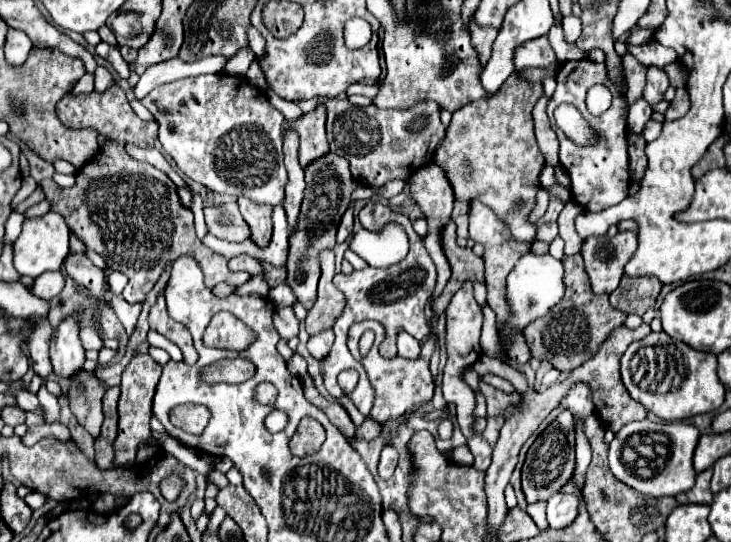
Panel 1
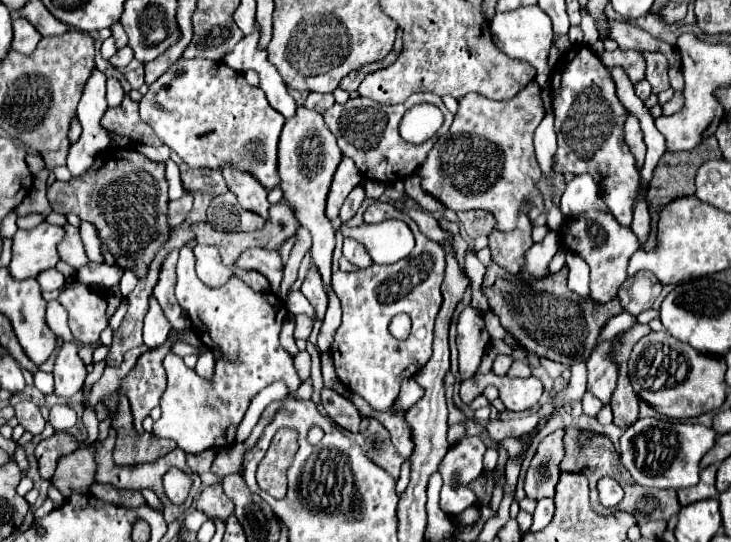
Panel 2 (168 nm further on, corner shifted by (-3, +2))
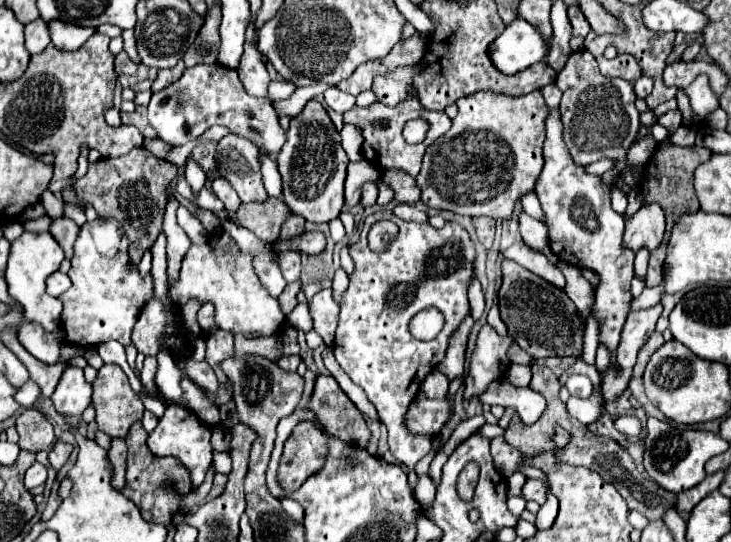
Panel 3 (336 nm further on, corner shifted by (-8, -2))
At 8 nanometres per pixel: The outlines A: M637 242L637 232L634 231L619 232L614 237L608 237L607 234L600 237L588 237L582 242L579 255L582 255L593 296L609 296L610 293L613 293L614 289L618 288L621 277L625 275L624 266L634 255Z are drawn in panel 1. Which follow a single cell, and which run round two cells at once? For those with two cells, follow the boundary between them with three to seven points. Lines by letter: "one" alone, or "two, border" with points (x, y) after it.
A: one

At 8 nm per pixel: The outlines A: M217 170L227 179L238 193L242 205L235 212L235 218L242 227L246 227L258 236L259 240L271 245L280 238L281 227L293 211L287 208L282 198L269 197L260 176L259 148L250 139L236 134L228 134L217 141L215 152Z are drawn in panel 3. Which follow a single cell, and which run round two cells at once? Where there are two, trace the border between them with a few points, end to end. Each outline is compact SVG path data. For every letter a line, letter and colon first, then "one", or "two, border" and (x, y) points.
A: two, border (268, 195), (264, 201), (252, 201), (242, 204)

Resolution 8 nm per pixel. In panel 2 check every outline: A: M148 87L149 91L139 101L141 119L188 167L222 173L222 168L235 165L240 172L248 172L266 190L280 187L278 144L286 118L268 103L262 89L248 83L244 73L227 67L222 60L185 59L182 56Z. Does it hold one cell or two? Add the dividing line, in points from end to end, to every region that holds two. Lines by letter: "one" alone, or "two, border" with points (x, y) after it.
A: one

